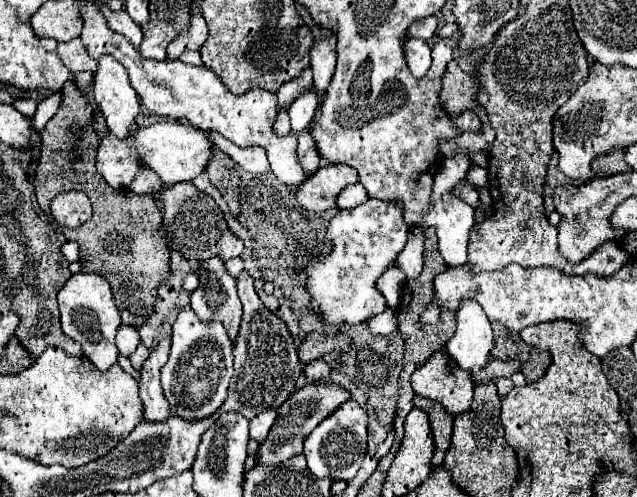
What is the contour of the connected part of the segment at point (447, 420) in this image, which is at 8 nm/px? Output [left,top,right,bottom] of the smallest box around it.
[415,397,453,467]

